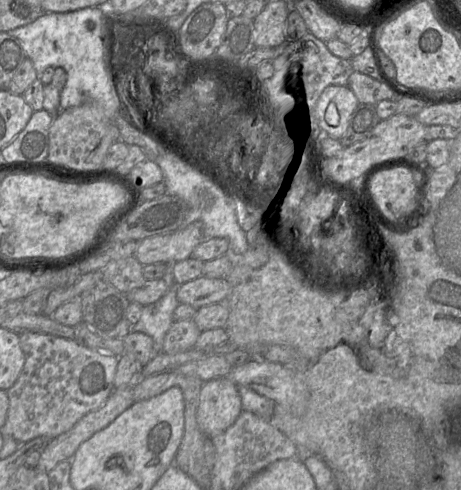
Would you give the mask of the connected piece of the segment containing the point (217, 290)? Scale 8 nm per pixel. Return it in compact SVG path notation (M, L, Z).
M204 275L178 286L179 304L187 304L195 309L226 302L231 293L231 285L226 279L208 278Z

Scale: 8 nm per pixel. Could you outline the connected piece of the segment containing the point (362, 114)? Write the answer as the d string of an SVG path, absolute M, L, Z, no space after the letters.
M359 103L350 117L345 134L340 139L341 145L346 148L365 139L379 122L376 105Z

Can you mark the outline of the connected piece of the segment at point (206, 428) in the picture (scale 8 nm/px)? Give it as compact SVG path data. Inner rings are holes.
M227 377L204 382L196 420L200 430L212 438L229 428L242 412L239 387Z

